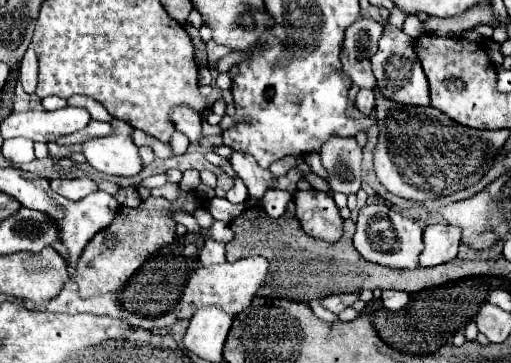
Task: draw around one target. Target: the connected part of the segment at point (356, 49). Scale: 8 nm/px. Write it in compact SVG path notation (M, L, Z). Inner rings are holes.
M366 18L356 20L346 30L346 40L340 54L342 70L352 80L352 84L360 88L376 86L376 78L370 68L370 58L378 50L378 40L382 30L384 30L382 24L374 20L366 20Z

